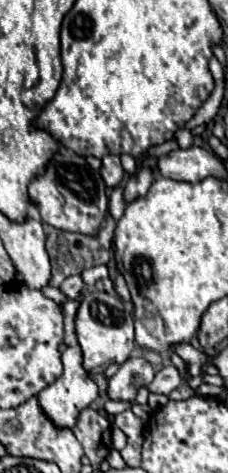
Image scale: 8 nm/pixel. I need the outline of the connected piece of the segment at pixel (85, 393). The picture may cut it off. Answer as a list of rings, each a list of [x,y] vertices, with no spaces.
[[[68,299],[62,305],[62,313],[64,313],[64,343],[66,343],[66,351],[62,353],[62,365],[64,371],[62,375],[50,383],[40,395],[40,407],[42,411],[58,425],[58,427],[74,427],[78,413],[88,407],[96,397],[98,397],[98,387],[96,383],[90,379],[90,375],[84,371],[82,367],[82,355],[80,355],[80,345],[76,343],[76,331],[74,331],[74,319],[76,319],[76,307],[80,307],[80,299]]]

